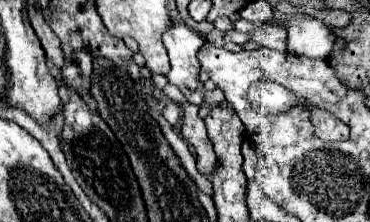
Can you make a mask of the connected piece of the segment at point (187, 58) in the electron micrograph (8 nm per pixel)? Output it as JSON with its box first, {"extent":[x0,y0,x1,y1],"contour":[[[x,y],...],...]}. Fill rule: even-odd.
{"extent":[162,21,206,105],"contour":[[[174,21],[162,39],[168,49],[168,57],[172,65],[170,73],[166,75],[168,81],[176,85],[188,101],[192,101],[194,105],[202,105],[206,99],[204,85],[198,79],[200,73],[198,51],[202,47],[202,37],[196,35],[186,25]]]}

